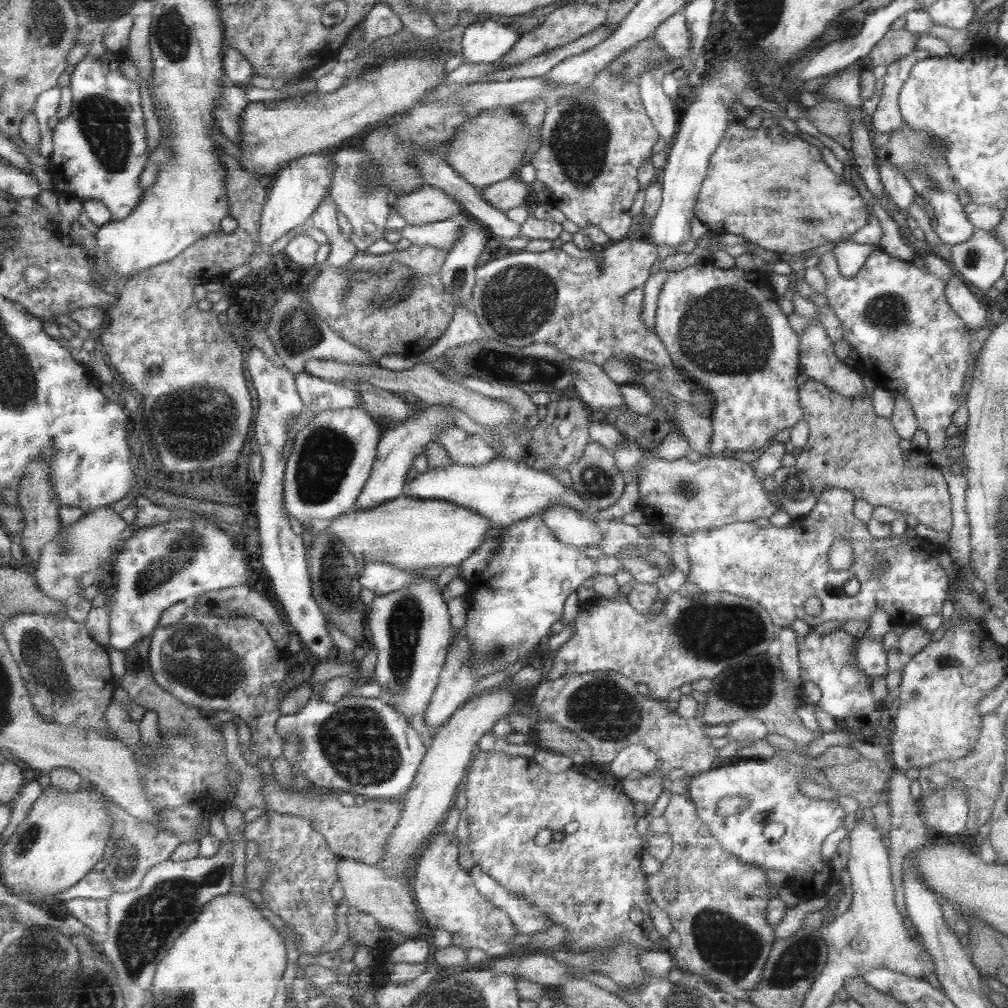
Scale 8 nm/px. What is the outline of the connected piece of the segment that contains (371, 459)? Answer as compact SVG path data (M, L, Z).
M361 407L340 408L312 414L312 419L294 438L292 453L286 460L284 501L291 518L303 526L317 526L345 514L356 506L357 499L368 484L376 463L382 436L375 417Z

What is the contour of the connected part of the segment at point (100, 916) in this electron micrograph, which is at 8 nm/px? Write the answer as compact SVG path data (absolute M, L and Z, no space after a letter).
M74 898L65 902L68 912L86 924L91 932L107 934L109 930L108 899Z

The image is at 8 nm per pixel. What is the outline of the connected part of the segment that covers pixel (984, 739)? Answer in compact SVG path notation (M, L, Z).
M993 712L985 714L982 717L982 725L979 727L979 738L977 738L975 746L969 750L969 754L955 761L928 764L919 769L916 778L923 794L942 787L949 780L959 781L964 784L968 806L967 830L985 829L989 816L991 816L991 807L999 792L999 785L1004 777L1003 770L1007 769L1005 768L1007 758L1005 758L1004 725L1001 722L1002 719Z

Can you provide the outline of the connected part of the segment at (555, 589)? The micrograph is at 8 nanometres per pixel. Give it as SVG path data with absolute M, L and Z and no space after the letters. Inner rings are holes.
M531 515L503 529L500 532L500 541L487 559L487 564L480 572L477 571L474 581L467 582L468 590L464 596L467 603L465 623L468 628L468 642L472 644L470 660L477 677L503 671L517 660L532 656L533 649L548 636L549 626L562 620L563 600L567 595L575 592L583 580L593 573L613 576L619 570L619 565L620 561L615 556L602 555L593 560L577 548L563 544L543 524L540 515Z

